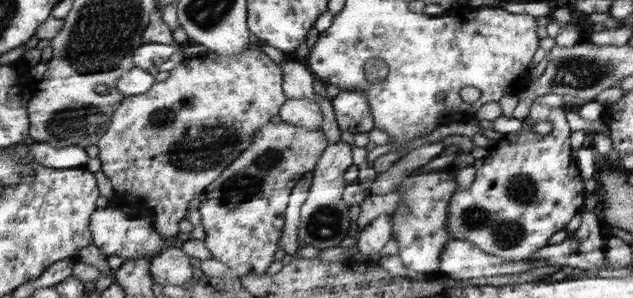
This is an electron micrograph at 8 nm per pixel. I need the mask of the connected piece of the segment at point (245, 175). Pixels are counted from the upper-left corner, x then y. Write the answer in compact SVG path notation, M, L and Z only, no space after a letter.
M270 123L254 134L253 142L251 146L243 151L225 170L218 176L216 182L212 182L205 193L201 195L201 202L199 204L199 212L201 213L201 224L204 226L206 232L206 238L203 244L206 249L210 251L213 259L225 263L231 269L231 271L238 277L246 274L256 274L262 275L266 274L266 269L268 265L274 261L274 251L278 249L278 240L282 235L282 227L284 227L284 209L286 209L286 203L288 203L288 197L290 197L290 191L300 178L307 171L312 171L315 169L318 161L321 159L321 155L325 153L325 150L329 147L329 140L322 129L313 129L312 131L306 127L298 127L293 124L288 123Z

